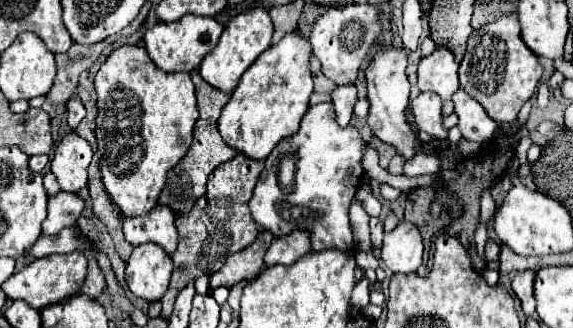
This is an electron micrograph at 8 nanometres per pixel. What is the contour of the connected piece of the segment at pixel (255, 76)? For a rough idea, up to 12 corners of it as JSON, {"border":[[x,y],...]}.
{"border":[[310,42],[258,56],[218,118],[228,146],[266,160],[298,132]]}

